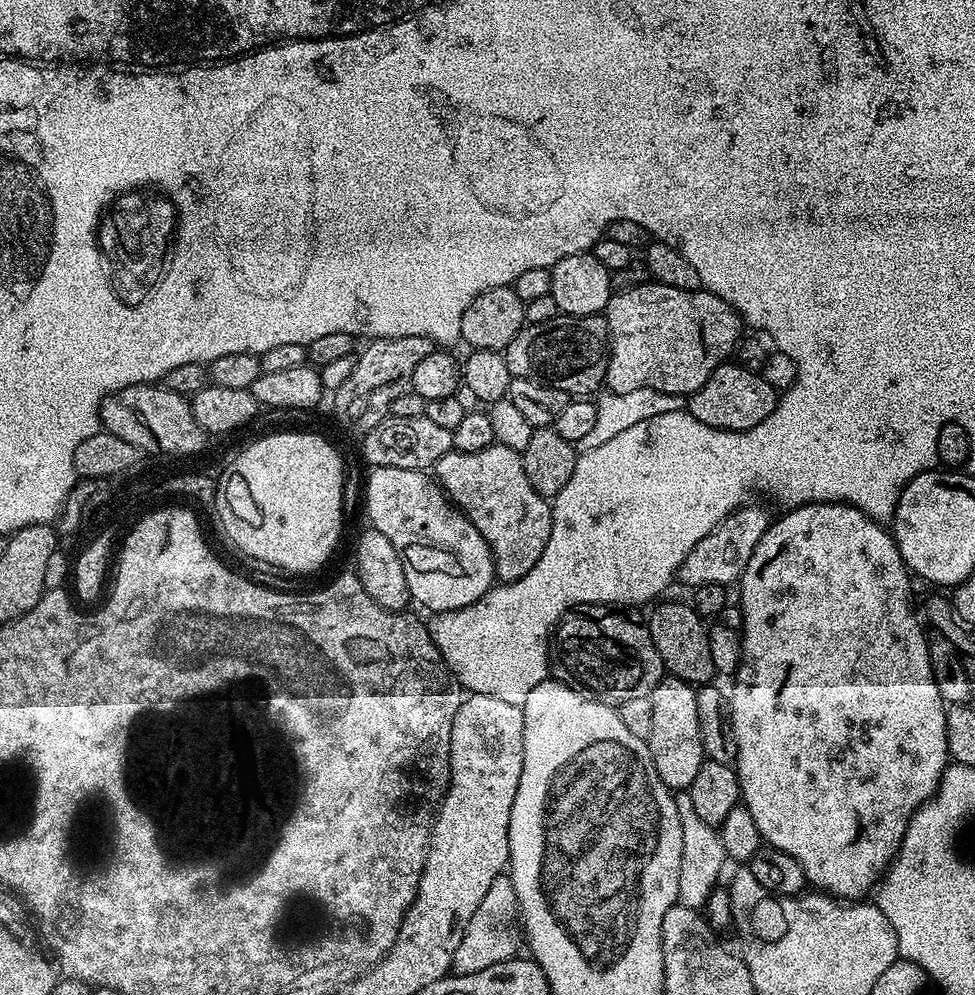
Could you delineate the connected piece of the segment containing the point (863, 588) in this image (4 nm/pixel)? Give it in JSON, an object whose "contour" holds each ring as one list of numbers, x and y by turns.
{"contour":[[801,504,785,513,769,523,767,534,760,539,758,546,754,546,754,554,750,554,750,562,746,562,746,570,738,581,738,603,744,627,740,638,740,664,731,681,732,696,730,692,726,700,730,740,734,745,734,767,740,783,741,801,744,808,750,810,761,841,767,847,786,850,790,858,797,860,804,871,805,881,813,889,823,890,844,902,856,902,877,887,882,873,900,849,909,819,917,808,924,807,935,797,936,789,940,787,940,779,950,763,946,742,948,708,942,694,938,694,938,682,934,682,928,640,912,609,910,573,891,531,852,504]]}

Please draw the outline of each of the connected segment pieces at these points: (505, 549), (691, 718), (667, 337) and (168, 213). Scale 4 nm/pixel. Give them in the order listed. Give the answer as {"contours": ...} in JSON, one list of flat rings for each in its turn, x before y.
{"contours":[[[491,444,486,450,477,452,450,451,434,466,434,479,444,489,449,500,467,516,468,520,486,538,492,551,492,561,496,567,496,580,505,584,513,584,522,574,530,574,530,569,538,558,542,558,542,550,546,550,546,542,550,538,552,525,552,505,545,497,530,486,530,478,526,478,523,455,510,450,501,444]],[[665,675,652,691,651,698,654,726,650,729,650,738,646,743,654,762,654,770,658,770,658,778,662,778,668,789,687,790,706,759,700,737,696,688,676,676]],[[649,282,636,284,625,292,613,291,606,309,608,322,608,372,604,375,607,391,630,394,630,390,653,388,671,396,689,397,714,374,719,364,735,353,742,339,739,314,712,292,687,292,674,286]],[[144,190,125,192,123,196,116,197,114,207,101,219,98,229,100,251,103,252,107,267,110,269,110,283,116,295,125,304,137,304,145,299,153,285,161,279,166,267,166,257,174,240,176,222,176,207,172,201,163,194,149,194]]]}

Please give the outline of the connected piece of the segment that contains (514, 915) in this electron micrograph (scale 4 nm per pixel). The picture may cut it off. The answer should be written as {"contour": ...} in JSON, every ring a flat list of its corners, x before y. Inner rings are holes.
{"contour":[[507,875,499,876,486,890,486,898,474,910,470,922,462,932,462,942,458,950,454,950,452,972,458,976,478,974,478,970,486,970,486,966,498,966,498,962,506,962,517,955,522,948,522,921,520,919,520,903,518,894,514,894,514,886]]}

